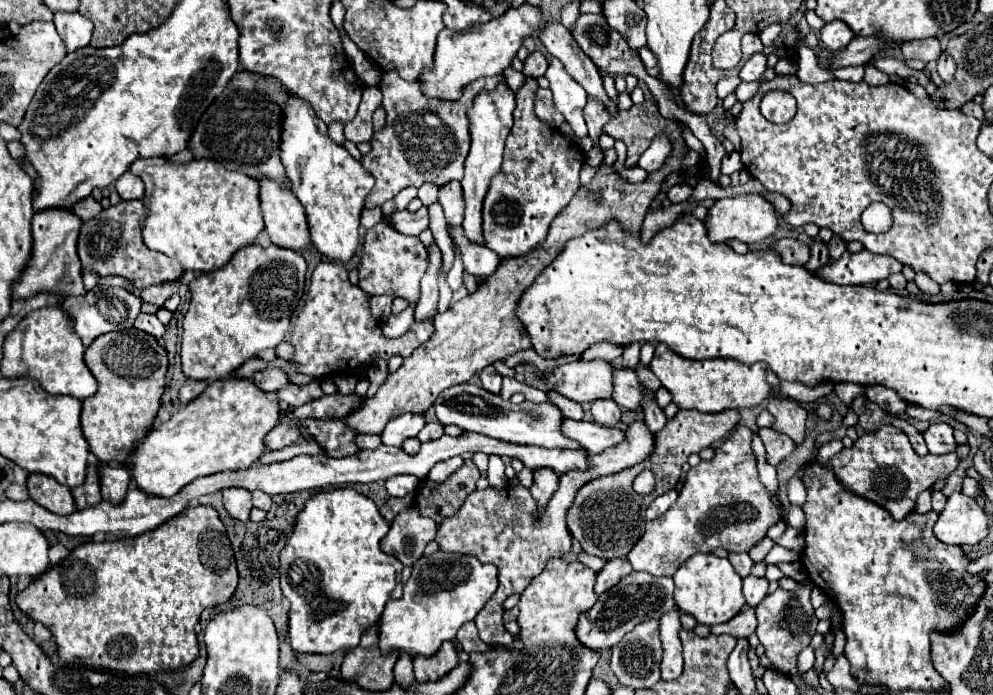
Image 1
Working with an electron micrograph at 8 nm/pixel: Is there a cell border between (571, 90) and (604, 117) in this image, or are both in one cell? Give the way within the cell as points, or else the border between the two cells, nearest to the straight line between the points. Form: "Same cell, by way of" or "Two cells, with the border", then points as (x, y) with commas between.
Two cells, with the border (589, 97), (586, 107), (583, 109), (584, 120), (586, 121), (587, 129), (589, 130), (589, 136)

